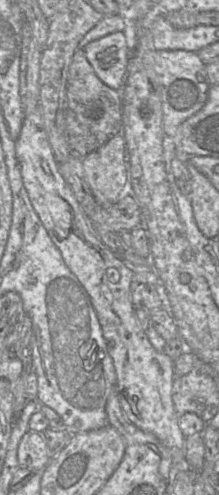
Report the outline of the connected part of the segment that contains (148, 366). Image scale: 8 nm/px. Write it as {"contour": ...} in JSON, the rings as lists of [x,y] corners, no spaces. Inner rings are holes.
{"contour":[[[40,109],[24,117],[16,141],[16,157],[24,188],[35,212],[65,264],[90,297],[114,362],[116,389],[126,416],[141,430],[155,435],[172,452],[175,467],[189,468],[185,460],[185,436],[180,430],[179,415],[172,400],[176,378],[174,360],[153,347],[136,317],[130,297],[131,282],[145,283],[148,290],[157,291],[160,282],[158,275],[154,271],[132,271],[91,232],[74,193],[60,173],[43,127]]]}

